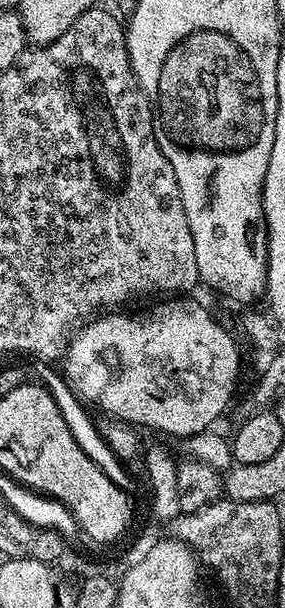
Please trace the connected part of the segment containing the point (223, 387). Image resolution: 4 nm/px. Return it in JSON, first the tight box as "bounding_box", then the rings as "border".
{"bounding_box":[65,297,239,436],"border":[[[191,297],[164,298],[156,302],[159,304],[152,311],[139,311],[136,315],[103,313],[74,332],[65,352],[65,378],[79,399],[96,403],[103,413],[128,425],[156,427],[167,435],[186,436],[187,423],[211,425],[215,415],[221,414],[235,395],[239,383],[239,347],[197,300],[187,298]]]}

